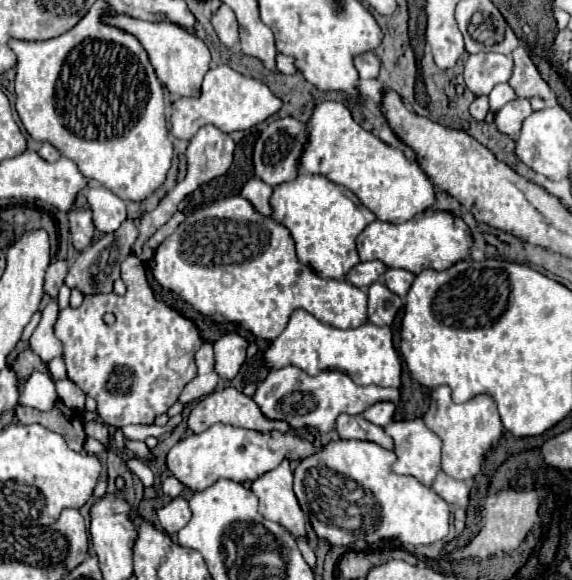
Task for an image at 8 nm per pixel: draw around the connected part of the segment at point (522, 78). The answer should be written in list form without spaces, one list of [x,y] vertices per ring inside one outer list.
[[[514,50],[512,56],[514,56],[514,72],[508,84],[516,90],[516,94],[520,98],[538,96],[542,100],[554,100],[554,92],[542,80],[540,72],[534,68],[526,50]]]

